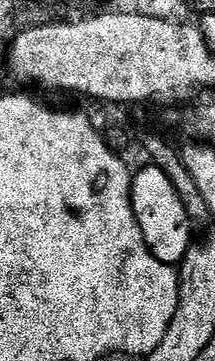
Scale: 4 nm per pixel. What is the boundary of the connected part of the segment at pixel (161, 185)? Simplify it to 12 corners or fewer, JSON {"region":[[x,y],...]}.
{"region":[[161,170],[136,171],[133,214],[151,253],[178,266],[193,225]]}

